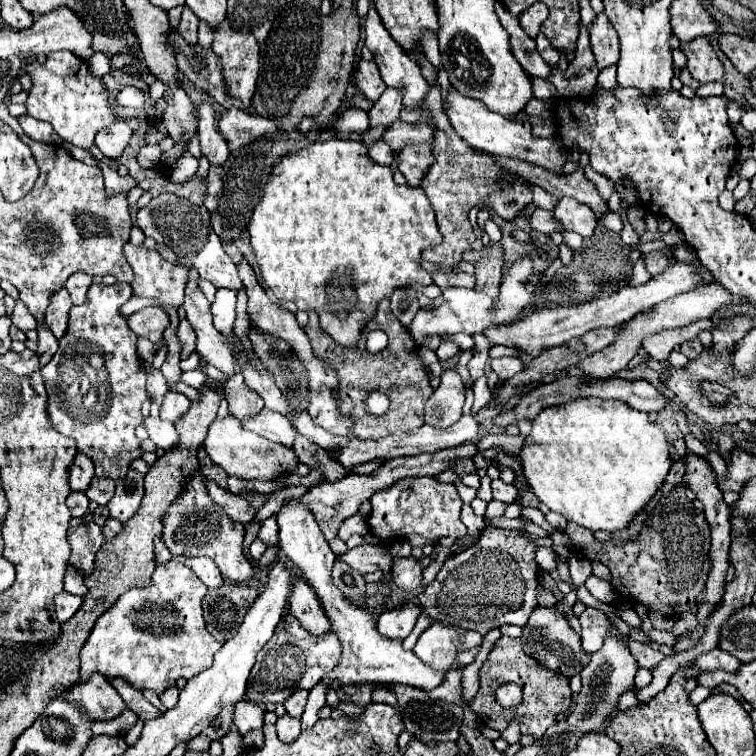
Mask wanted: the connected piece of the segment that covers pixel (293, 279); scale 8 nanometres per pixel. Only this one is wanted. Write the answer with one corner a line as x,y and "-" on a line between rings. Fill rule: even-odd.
333,138
333,140
317,140
311,142
309,146
297,150
297,152
289,152
283,158
279,158
273,164
273,174
269,176
269,182
265,184
265,192
259,200
259,204
253,210
253,216
249,220
247,226
249,232
249,240
251,240
251,248
255,252
257,264
261,268
263,274
263,282
265,286
271,290
271,294
279,300
303,300
309,308
317,310
319,320
321,320
321,328
333,336
333,340
341,346
355,346
357,340
361,338
361,332
365,328
365,324
369,320
375,318
375,310
377,304
383,298
389,298
393,294
395,288
413,288
421,294
425,294
427,298
435,300
441,296
439,286
431,280
429,272
423,272
423,268
419,266
421,262
421,252
425,248
431,248
435,244
441,242
441,232
437,230
437,222
435,222
435,214
433,208
425,196
425,192
417,186
399,186
393,180
393,172
387,166
379,166
377,162
373,162
367,154
367,146
361,142
353,142
353,140
341,140
341,138

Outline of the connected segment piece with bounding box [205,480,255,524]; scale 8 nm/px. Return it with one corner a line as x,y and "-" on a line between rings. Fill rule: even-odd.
205,480
205,488
207,488
209,496
213,498
213,502
217,502
229,514
229,518
233,518
233,522
249,524
255,518
255,510
247,504
247,500
243,496
223,490
213,480

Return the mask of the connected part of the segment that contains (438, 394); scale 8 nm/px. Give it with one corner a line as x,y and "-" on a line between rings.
449,366
441,374
439,388
431,394
425,404
425,424
447,428
461,418
461,408
465,402
465,386
457,372
457,366

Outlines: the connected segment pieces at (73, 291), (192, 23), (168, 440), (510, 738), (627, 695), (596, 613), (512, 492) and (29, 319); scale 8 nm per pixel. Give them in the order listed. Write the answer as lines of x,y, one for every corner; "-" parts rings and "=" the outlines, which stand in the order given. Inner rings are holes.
81,272
73,274
65,282
65,288
69,290
73,304
83,304
85,302
85,294
87,294
87,290
89,290
91,284
93,284
93,278
89,274
81,274
=
183,6
183,14
181,14
181,22
177,26
177,32
191,44
197,42
197,26
199,26
199,18
193,14
193,10
189,10
189,6
=
145,418
145,426
149,430
149,438
157,444
157,448
171,450
177,444
177,430
171,426
171,422
165,422
161,418
=
515,718
515,720
511,720
511,722
509,722
509,726
507,726
507,728
501,732
501,738
503,738
503,740
507,740
509,744
515,744
515,742
519,742
519,738
521,738
519,724
521,724
521,722
519,722
517,718
=
633,690
623,692
623,694
619,696
617,704
615,704
617,710
627,710
627,708
633,708
633,706
639,706
639,702
635,700
635,692
633,692
=
585,608
579,616
579,622
583,630
581,632
583,650
589,654
595,654
597,650
601,650
601,642
605,640
605,634
609,634
609,630
615,630
609,618
605,616
605,612
597,608
=
493,480
491,482
491,488
493,488
493,500
499,500
503,504
513,504
517,502
517,488
513,484
505,484
501,480
=
17,300
15,308
13,308
13,312
11,312
11,322
13,322
19,330
23,330
23,332
29,332
29,330
33,330
33,328
37,326
37,320
29,314
27,306
25,306
21,300

